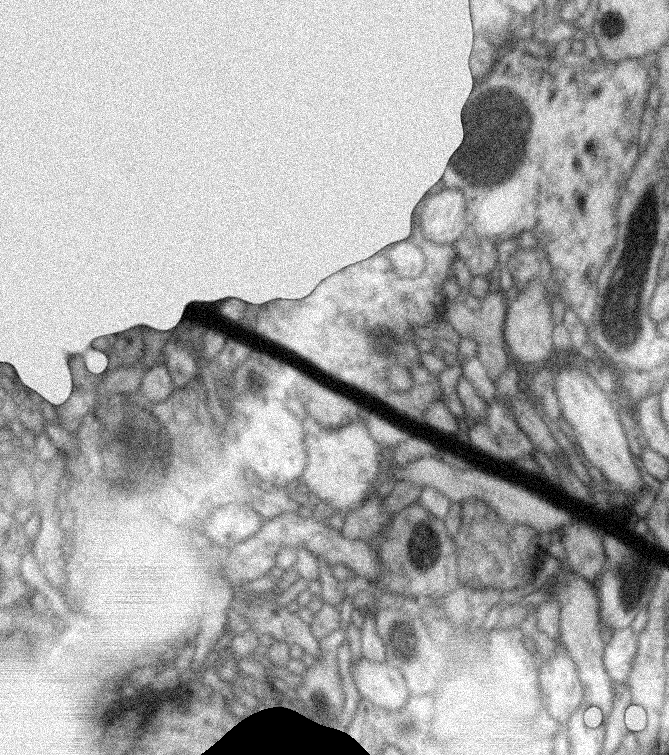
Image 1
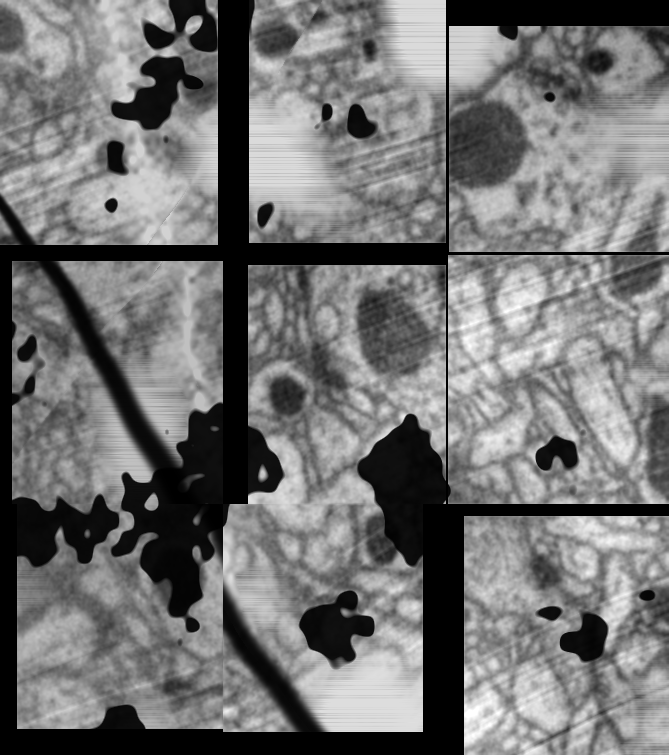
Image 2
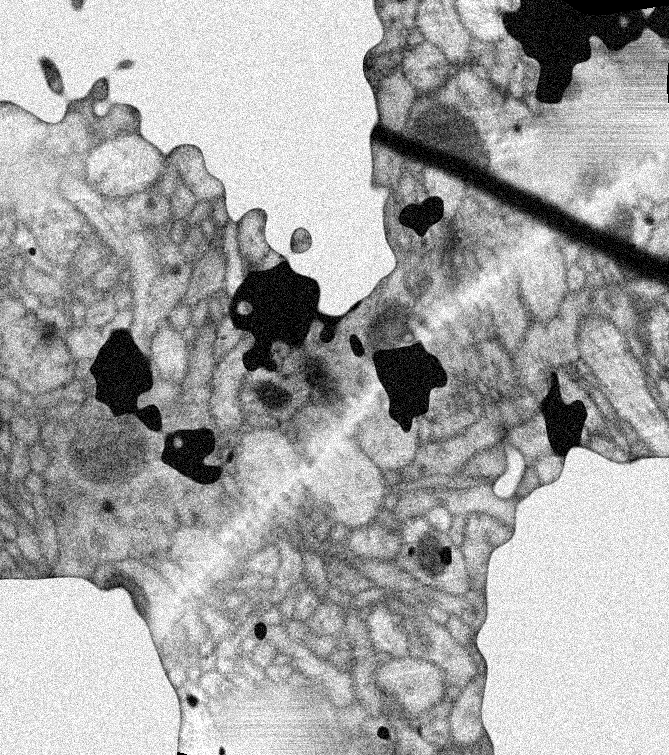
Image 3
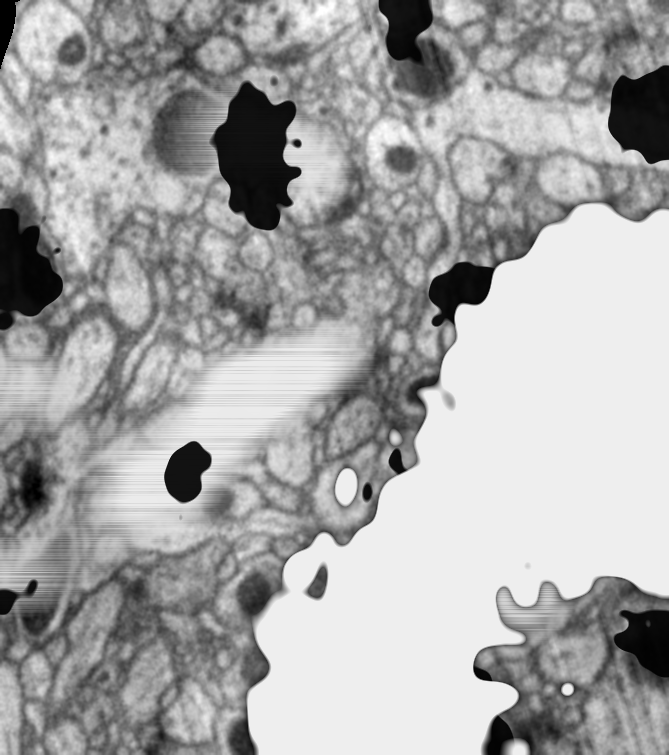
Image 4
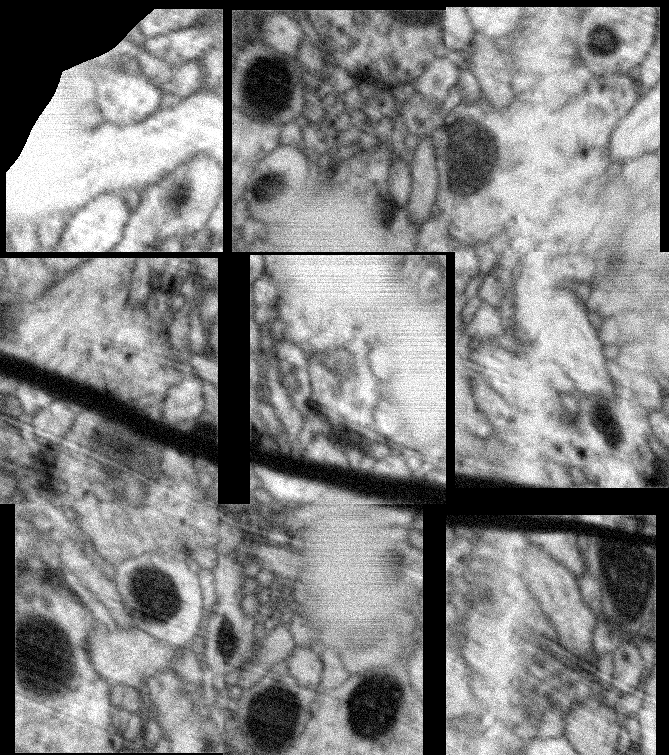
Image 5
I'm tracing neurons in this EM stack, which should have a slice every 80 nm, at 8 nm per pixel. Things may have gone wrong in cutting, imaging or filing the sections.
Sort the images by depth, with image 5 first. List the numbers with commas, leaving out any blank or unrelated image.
5, 4, 1, 3, 2

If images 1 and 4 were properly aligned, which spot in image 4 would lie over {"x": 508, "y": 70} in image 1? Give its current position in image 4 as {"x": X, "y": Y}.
{"x": 179, "y": 74}

